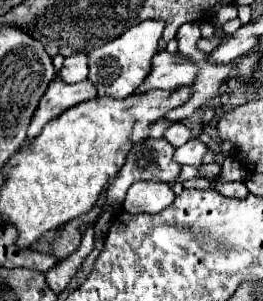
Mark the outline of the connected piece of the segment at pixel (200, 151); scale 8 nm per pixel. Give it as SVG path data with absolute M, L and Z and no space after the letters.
M198 138L186 142L184 146L176 148L174 152L174 160L178 164L190 164L190 166L200 166L204 160L204 154L208 152L208 146L204 142L200 142Z

